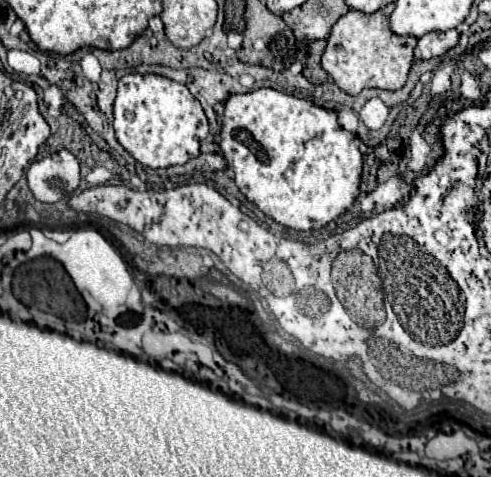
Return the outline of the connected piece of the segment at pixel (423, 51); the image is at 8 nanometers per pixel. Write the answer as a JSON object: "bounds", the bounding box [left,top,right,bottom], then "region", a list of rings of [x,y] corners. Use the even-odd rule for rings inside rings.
{"bounds":[414,29,458,59],"region":[[[448,29],[448,31],[432,31],[426,33],[424,37],[418,39],[414,57],[416,59],[432,59],[438,55],[444,55],[448,49],[452,49],[458,43],[458,31]]]}

